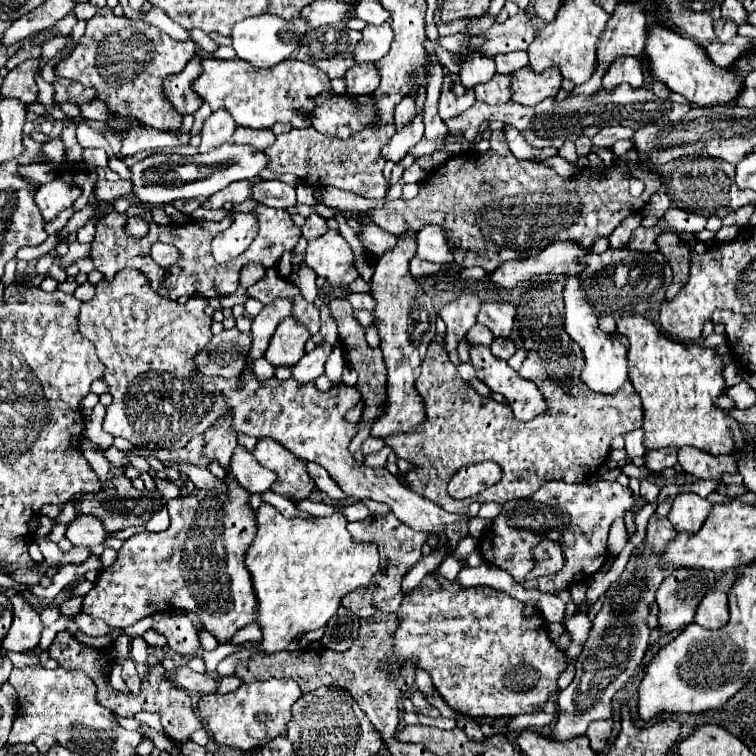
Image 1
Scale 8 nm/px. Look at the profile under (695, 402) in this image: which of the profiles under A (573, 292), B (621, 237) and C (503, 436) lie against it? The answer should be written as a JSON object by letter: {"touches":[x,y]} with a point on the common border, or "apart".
{"A":{"touches":[627,364]},"B":"apart","C":{"touches":[640,399]}}

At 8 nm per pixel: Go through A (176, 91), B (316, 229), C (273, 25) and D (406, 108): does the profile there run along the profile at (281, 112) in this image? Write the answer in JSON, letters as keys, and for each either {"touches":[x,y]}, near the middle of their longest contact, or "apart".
{"A":{"touches":[198,78]},"B":"apart","C":{"touches":[263,68]},"D":"apart"}

